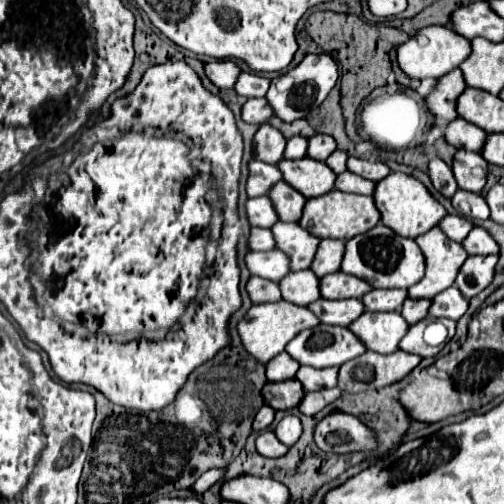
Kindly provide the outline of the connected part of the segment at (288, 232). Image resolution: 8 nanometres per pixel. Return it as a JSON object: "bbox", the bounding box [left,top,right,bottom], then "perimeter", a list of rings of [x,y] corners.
{"bbox":[270,222,320,272],"perimeter":[[[276,222],[270,230],[276,248],[290,258],[290,270],[292,272],[306,270],[316,254],[320,238],[308,234],[308,230],[300,228],[298,224],[286,224],[286,222]]]}

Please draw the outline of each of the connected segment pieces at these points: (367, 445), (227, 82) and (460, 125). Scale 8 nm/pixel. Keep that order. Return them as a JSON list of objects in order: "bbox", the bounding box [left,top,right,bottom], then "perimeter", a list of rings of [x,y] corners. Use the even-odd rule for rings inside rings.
[{"bbox":[314,412,376,454],"perimeter":[[[332,412],[324,416],[314,426],[314,442],[324,452],[348,454],[356,450],[372,452],[376,448],[376,438],[368,426],[358,418],[344,412]]]},{"bbox":[204,60,240,88],"perimeter":[[[230,60],[208,62],[208,64],[204,64],[204,70],[206,70],[206,76],[210,78],[210,82],[218,88],[232,88],[240,74],[240,68]]]},{"bbox":[444,118,486,152],"perimeter":[[[456,118],[452,120],[446,130],[444,130],[444,140],[456,148],[464,148],[464,150],[472,150],[472,152],[480,152],[480,146],[484,146],[484,138],[486,132],[480,130],[478,126]]]}]

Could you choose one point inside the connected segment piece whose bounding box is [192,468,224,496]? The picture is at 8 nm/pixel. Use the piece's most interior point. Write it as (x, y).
(211, 477)

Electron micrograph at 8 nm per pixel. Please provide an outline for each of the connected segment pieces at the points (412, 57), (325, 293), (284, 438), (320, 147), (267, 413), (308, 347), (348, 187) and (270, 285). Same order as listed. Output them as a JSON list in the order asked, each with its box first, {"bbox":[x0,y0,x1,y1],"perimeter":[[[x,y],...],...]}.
[{"bbox":[396,26,470,80],"perimeter":[[[426,26],[416,36],[412,36],[408,42],[398,46],[396,60],[404,74],[416,80],[424,80],[428,76],[440,78],[440,74],[448,74],[448,70],[458,68],[458,64],[464,58],[468,58],[468,54],[470,54],[470,42],[466,38],[462,38],[460,34],[456,34],[454,30],[446,26]]]},{"bbox":[320,272,372,300],"perimeter":[[[334,272],[334,274],[320,278],[320,296],[328,300],[362,298],[368,290],[372,290],[368,282],[364,282],[362,278],[344,274],[344,272]]]},{"bbox":[274,416,302,448],"perimeter":[[[284,416],[274,428],[274,434],[284,446],[292,448],[302,434],[302,422],[298,420],[298,416]]]},{"bbox":[306,134,336,162],"perimeter":[[[314,134],[308,138],[308,150],[306,150],[308,158],[324,162],[334,150],[336,150],[336,142],[332,142],[328,134]]]},{"bbox":[254,406,274,432],"perimeter":[[[262,406],[258,412],[256,412],[256,416],[254,416],[254,430],[256,432],[262,432],[262,430],[266,430],[270,424],[272,424],[272,420],[274,420],[274,410],[270,408],[270,406]]]},{"bbox":[286,324,366,368],"perimeter":[[[318,324],[314,328],[302,330],[292,342],[288,342],[286,352],[304,366],[328,368],[342,366],[366,350],[348,328]]]},{"bbox":[334,172,374,196],"perimeter":[[[342,172],[336,176],[336,184],[334,184],[336,190],[340,192],[352,192],[352,194],[364,194],[364,196],[372,196],[372,190],[374,190],[374,184],[368,182],[366,178],[360,178],[358,174],[352,174],[352,172]]]},{"bbox":[246,278,280,304],"perimeter":[[[254,278],[246,282],[246,292],[252,300],[252,304],[264,304],[264,302],[278,302],[280,300],[280,288],[276,282],[268,282],[264,278]]]}]

